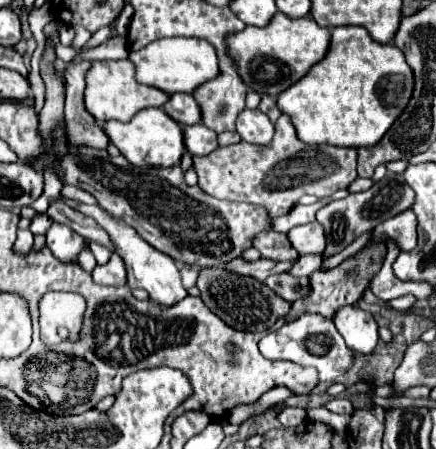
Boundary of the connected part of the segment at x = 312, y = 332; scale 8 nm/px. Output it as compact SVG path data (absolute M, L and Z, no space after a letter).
M305 313L299 319L285 323L279 331L267 333L259 341L259 351L267 359L287 359L303 367L315 367L319 371L319 379L329 383L333 383L337 377L349 371L355 359L355 353L345 345L345 339L339 335L333 321L315 313Z

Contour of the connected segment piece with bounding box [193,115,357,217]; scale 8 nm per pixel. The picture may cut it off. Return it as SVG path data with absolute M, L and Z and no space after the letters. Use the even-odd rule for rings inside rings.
M281 115L275 125L275 137L269 145L251 145L251 143L237 143L229 147L219 147L217 151L205 155L205 157L193 157L193 169L199 175L199 187L217 197L217 199L227 199L227 201L245 201L253 205L265 207L269 217L279 217L287 215L293 205L299 201L303 193L315 195L315 197L329 197L339 189L347 189L355 179L355 161L357 161L357 149L351 147L333 147L333 145L307 145L301 143L295 135L295 127L291 123L289 115Z

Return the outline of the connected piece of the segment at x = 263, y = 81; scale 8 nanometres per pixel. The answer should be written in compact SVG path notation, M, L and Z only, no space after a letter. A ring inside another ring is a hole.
M277 13L267 27L245 27L243 31L227 37L231 57L237 61L243 81L249 89L261 95L279 95L301 77L305 77L307 71L327 55L329 41L331 31L319 27L311 15L291 19L281 13Z

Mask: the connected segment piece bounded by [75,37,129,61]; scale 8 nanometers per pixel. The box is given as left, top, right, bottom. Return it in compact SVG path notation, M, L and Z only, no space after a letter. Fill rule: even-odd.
M111 37L107 43L85 51L83 55L79 55L75 61L81 59L89 59L89 61L103 61L103 59L127 59L129 49L125 43L125 37Z

